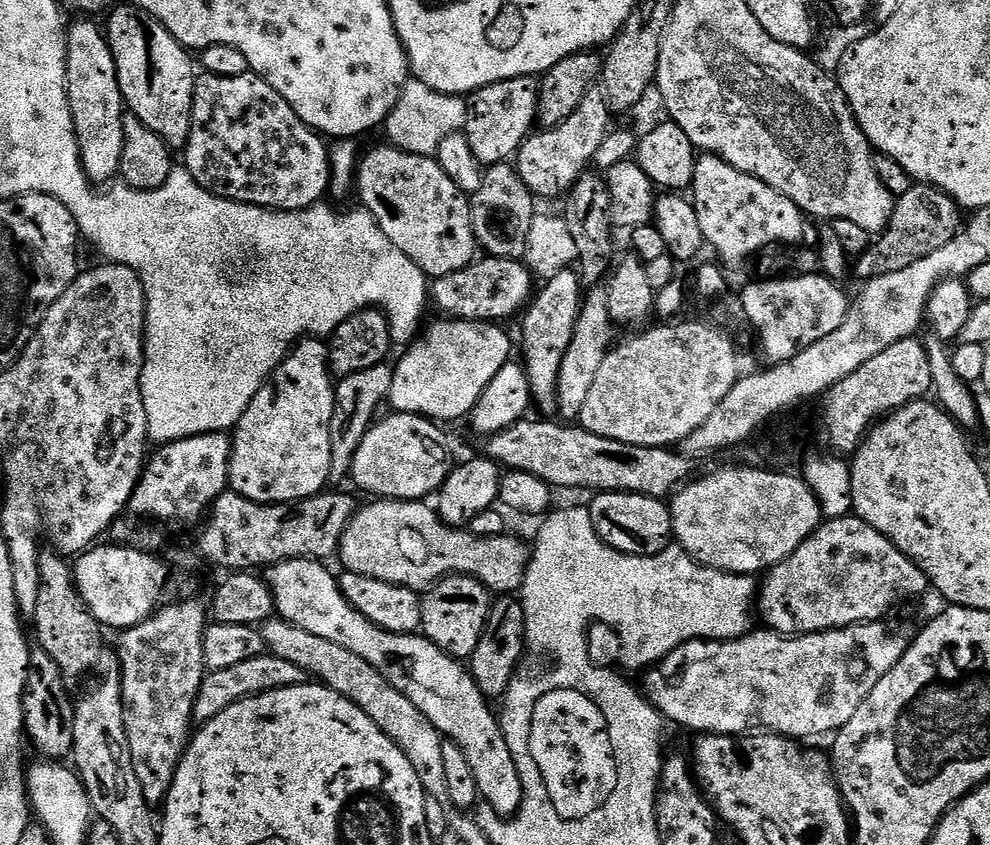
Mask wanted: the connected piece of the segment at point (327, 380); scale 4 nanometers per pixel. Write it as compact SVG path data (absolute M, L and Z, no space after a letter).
M320 338L301 340L273 372L271 380L261 386L234 429L232 463L228 465L231 491L255 504L295 504L325 491L329 487L328 480L333 479L332 442L338 411L336 389L334 373L328 364L327 343Z

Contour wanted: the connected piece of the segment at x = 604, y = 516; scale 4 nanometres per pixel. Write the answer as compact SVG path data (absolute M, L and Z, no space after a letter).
M601 492L591 498L594 526L600 537L614 550L631 556L656 556L673 543L672 509L664 500L633 492Z

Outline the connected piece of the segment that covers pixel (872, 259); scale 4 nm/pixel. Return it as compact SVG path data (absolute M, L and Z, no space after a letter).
M913 183L912 188L897 199L888 227L869 243L866 251L855 261L861 281L867 282L875 276L906 270L906 266L914 266L914 262L934 254L934 250L946 246L946 242L956 237L962 227L960 215L962 209L953 196L941 188L933 188L931 184Z

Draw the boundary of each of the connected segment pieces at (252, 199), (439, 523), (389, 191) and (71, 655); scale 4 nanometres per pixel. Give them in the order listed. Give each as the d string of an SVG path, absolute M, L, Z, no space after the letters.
M251 71L238 78L222 78L207 74L197 75L194 86L194 102L192 103L190 138L187 148L183 149L182 152L182 156L184 156L182 164L188 169L188 173L210 194L233 200L239 204L270 208L274 212L304 212L307 208L313 208L314 205L325 199L324 195L329 195L330 192L330 148L327 143L324 145L323 142L325 143L321 133L308 128L306 122L302 122L302 118L298 118L298 114L294 114L290 102L286 102L286 98L282 98L282 94L278 94L278 90L274 90L274 86L270 86L264 79Z
M373 499L359 509L352 517L348 529L340 539L338 560L344 563L347 571L365 576L366 578L378 578L382 582L390 582L398 586L427 590L446 576L472 576L480 580L484 587L493 594L516 594L524 584L528 563L530 561L529 545L515 540L512 534L502 536L475 536L470 530L464 528L451 528L439 511L432 508L428 502L419 500L386 500Z
M372 148L363 153L358 164L358 192L363 207L382 226L382 234L406 254L429 278L454 274L478 256L476 230L472 224L472 205L469 197L450 182L450 174L442 170L442 166L430 156L419 156L403 152L401 148Z
M44 550L40 554L39 566L41 581L34 617L34 640L46 654L50 654L50 658L54 658L54 662L58 662L58 670L62 670L65 680L75 682L99 666L104 656L105 633L76 589L73 565L61 553Z

